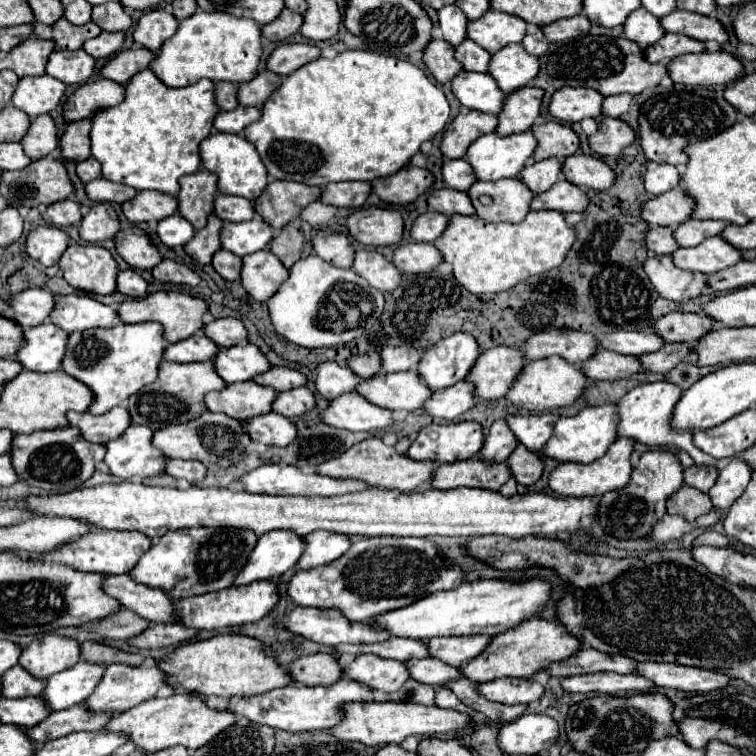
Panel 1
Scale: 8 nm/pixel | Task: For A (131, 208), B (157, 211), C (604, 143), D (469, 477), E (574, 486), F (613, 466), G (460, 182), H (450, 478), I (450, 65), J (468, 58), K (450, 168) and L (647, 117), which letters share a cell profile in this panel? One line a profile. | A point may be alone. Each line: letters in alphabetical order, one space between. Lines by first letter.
A B
C
D H
E F
G K
I
J
L

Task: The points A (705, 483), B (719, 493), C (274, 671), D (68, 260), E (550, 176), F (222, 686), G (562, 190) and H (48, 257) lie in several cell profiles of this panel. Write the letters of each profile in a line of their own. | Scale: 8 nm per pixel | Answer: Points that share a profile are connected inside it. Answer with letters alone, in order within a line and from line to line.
A
B
C F
D
E
G
H

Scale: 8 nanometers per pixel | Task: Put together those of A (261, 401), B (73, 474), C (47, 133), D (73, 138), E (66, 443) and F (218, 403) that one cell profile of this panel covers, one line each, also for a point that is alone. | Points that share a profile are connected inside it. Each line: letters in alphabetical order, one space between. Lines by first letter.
A F
B E
C
D

